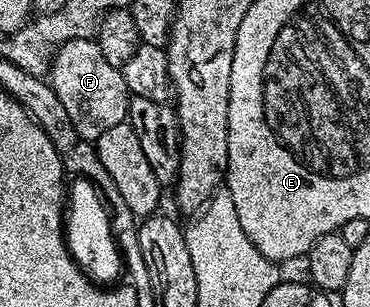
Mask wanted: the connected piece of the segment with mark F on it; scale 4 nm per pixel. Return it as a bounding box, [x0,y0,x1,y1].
[49,37,129,142]

